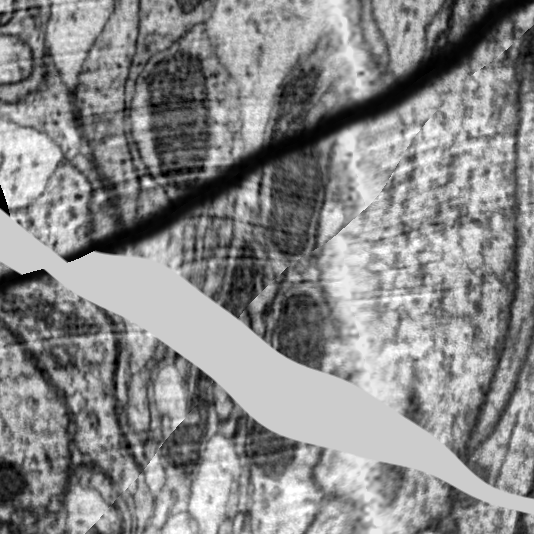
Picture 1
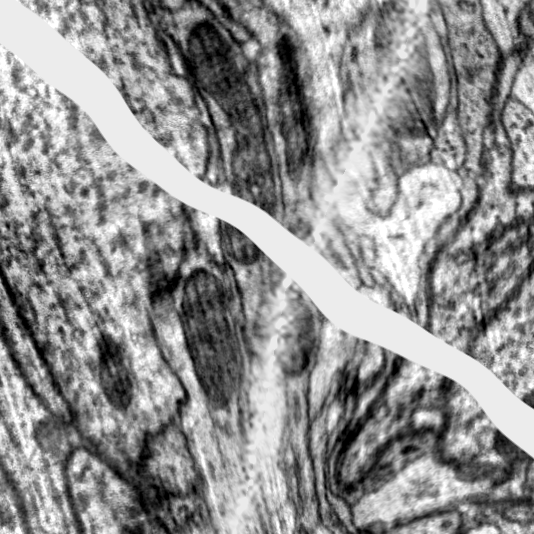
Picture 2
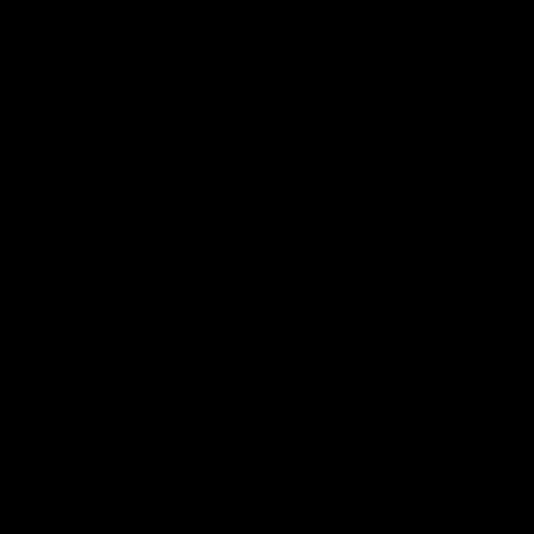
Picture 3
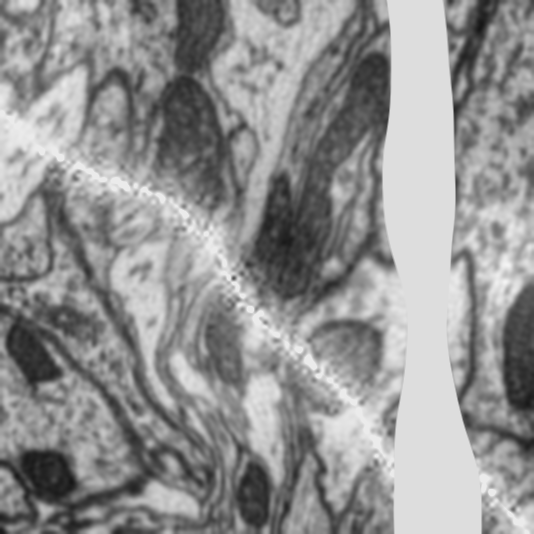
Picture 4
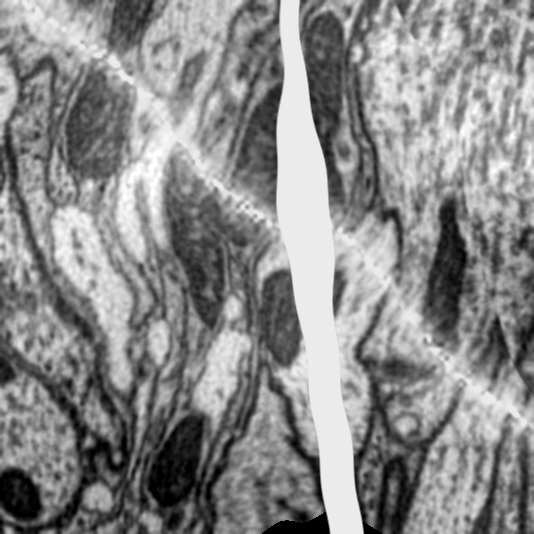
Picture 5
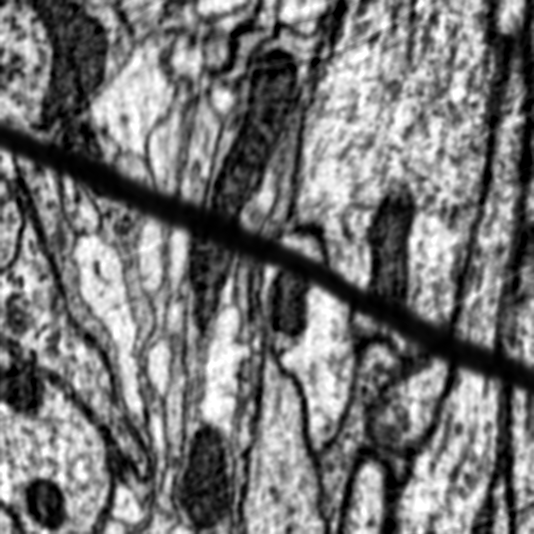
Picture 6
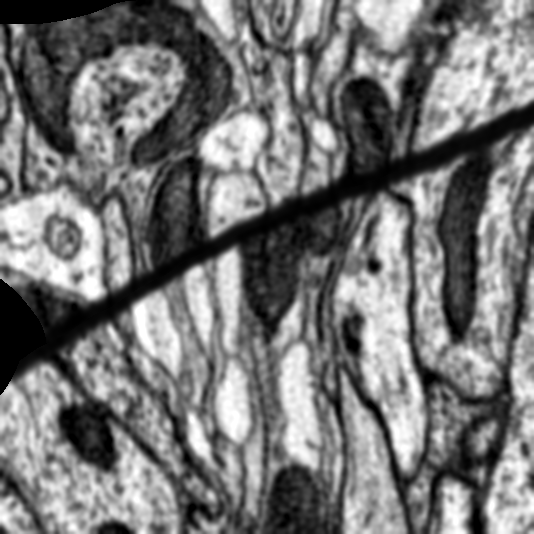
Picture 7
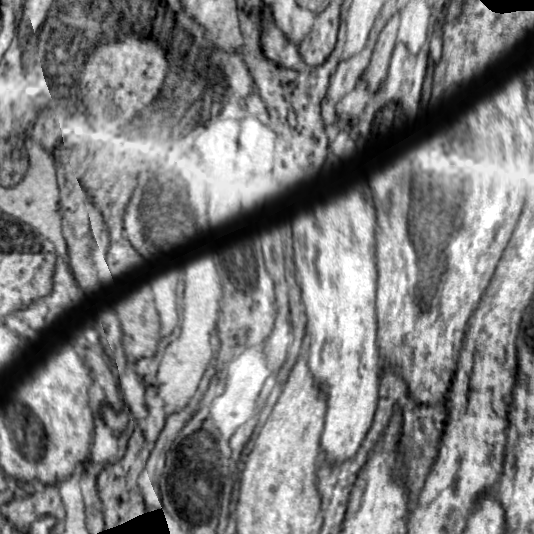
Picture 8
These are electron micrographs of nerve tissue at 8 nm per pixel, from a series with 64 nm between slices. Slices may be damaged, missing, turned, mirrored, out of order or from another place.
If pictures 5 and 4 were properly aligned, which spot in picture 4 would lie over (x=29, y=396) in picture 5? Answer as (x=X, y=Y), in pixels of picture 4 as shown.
(x=85, y=394)

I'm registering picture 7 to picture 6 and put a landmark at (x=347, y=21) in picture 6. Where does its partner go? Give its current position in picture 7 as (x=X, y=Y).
(x=455, y=51)

